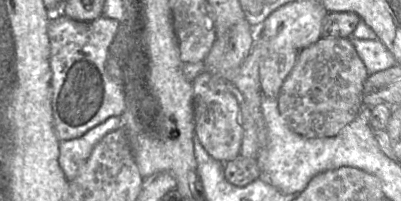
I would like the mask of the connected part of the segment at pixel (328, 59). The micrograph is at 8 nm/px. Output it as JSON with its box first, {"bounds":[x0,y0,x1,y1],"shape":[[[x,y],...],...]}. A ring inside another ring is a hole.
{"bounds":[278,38,368,138],"shape":[[[347,38],[320,39],[299,51],[297,61],[285,79],[278,99],[278,109],[288,127],[296,134],[306,138],[333,137],[340,133],[357,117],[363,107],[364,84],[368,77],[365,64],[355,47]]]}

